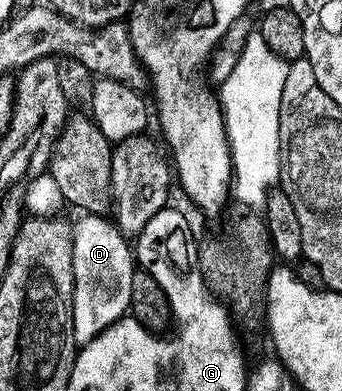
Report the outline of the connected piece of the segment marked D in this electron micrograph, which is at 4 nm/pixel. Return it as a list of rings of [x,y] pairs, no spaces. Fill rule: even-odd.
[[[88,214],[79,218],[72,225],[73,332],[76,345],[82,346],[130,311],[137,264],[128,239],[110,219]]]

